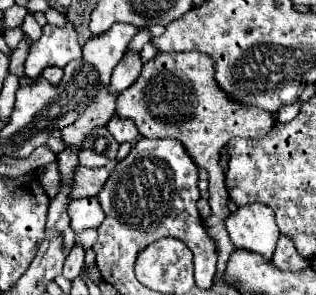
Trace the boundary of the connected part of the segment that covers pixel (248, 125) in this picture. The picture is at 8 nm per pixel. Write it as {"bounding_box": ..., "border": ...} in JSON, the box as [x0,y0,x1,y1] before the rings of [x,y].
{"bounding_box":[116,52,276,278],"border":[[[158,52],[156,58],[144,62],[136,82],[118,94],[116,116],[134,120],[144,138],[176,138],[178,142],[182,142],[194,164],[210,174],[208,190],[212,216],[206,220],[206,232],[218,244],[216,276],[222,278],[226,260],[236,246],[230,244],[230,236],[224,228],[224,220],[230,210],[226,208],[228,192],[224,186],[224,170],[218,164],[220,152],[230,138],[266,136],[276,124],[276,118],[258,106],[244,106],[222,92],[214,78],[214,58],[206,56],[204,52]]]}

